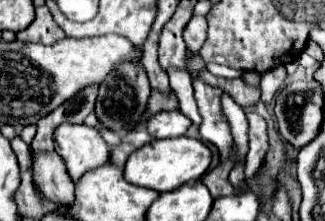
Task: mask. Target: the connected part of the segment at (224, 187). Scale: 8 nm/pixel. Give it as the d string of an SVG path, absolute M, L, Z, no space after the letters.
M231 161L231 163L225 163L225 165L217 165L217 167L203 179L203 183L207 185L207 189L211 191L213 197L235 193L233 187L231 187L229 181L227 181L227 175L229 175L231 167L233 167L233 161Z

